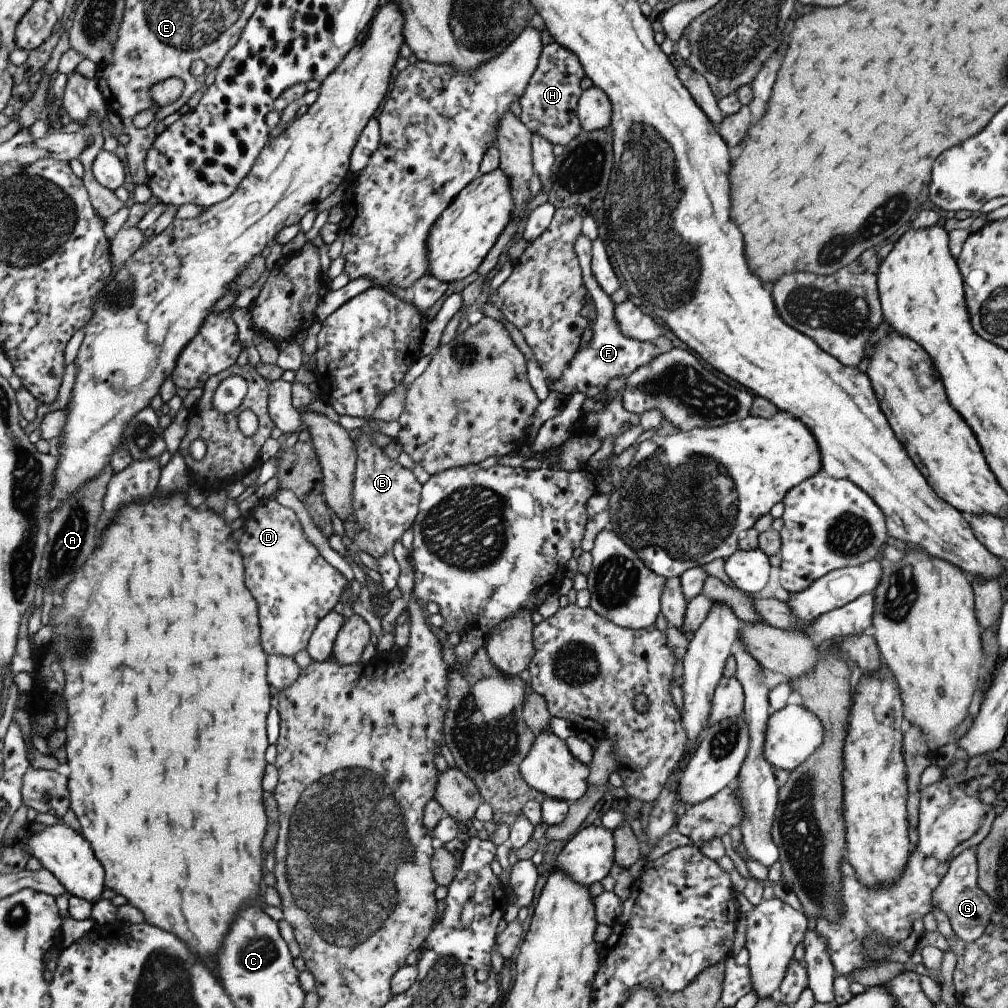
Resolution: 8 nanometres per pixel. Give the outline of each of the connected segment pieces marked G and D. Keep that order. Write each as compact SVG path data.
M970 847L950 860L947 871L942 876L939 885L933 888L931 895L930 907L939 908L945 912L953 933L961 941L975 941L991 924L990 916L994 906L976 885L976 854L975 849Z
M272 497L259 500L244 519L243 534L237 550L245 566L245 586L257 600L261 648L265 654L293 657L305 649L313 628L328 614L349 589L349 582L319 556L313 544L303 538L301 526L292 510L283 508Z

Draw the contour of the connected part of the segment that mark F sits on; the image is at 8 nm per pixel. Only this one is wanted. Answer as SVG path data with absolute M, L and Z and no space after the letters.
M579 234L573 242L573 249L578 259L579 269L585 286L585 291L589 294L589 299L592 301L593 311L590 315L592 319L591 337L588 345L581 350L577 350L573 354L573 358L559 374L559 378L546 377L545 384L549 392L562 393L568 398L574 393L581 392L585 397L596 399L599 392L602 392L607 387L607 382L612 378L624 377L627 378L639 366L647 366L651 364L655 354L655 346L650 341L639 341L635 338L629 338L625 334L621 334L619 324L615 320L615 305L611 302L610 298L603 294L598 288L597 282L593 279L591 273L591 244L588 238Z

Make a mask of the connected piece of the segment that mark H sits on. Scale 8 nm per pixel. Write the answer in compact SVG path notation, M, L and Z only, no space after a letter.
M556 43L543 46L537 65L535 66L535 71L518 100L519 106L521 107L518 120L531 134L539 134L539 136L545 138L549 144L561 145L562 147L566 146L580 132L578 120L575 116L575 106L577 105L579 96L582 94L579 83L583 78L583 68L581 68L577 56L575 56L573 52L565 50L563 46L559 46L559 44Z

